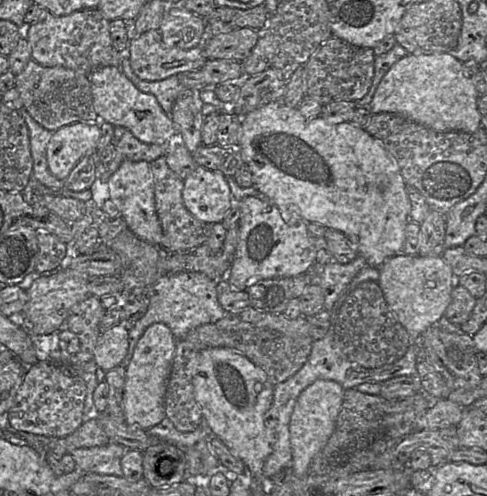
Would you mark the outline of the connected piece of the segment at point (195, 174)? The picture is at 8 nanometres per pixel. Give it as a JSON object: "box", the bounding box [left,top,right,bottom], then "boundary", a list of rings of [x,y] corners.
{"box":[183,165,236,224],"boundary":[[[199,165],[184,180],[183,202],[195,218],[207,224],[222,222],[236,204],[227,177]]]}

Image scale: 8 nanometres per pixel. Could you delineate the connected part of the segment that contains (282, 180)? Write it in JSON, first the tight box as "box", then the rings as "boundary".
{"box":[238,100,411,268],"boundary":[[[283,100],[270,102],[241,118],[238,149],[252,174],[252,187],[280,212],[295,212],[306,222],[342,232],[367,265],[374,268],[403,252],[411,202],[400,167],[381,140],[352,122],[331,123],[322,116],[307,119],[299,108],[289,107]]]}

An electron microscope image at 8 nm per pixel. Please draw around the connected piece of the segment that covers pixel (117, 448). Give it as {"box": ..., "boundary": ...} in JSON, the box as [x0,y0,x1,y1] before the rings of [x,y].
{"box":[70,442,126,477],"boundary":[[[110,442],[105,446],[74,449],[70,454],[75,460],[76,468],[84,473],[121,477],[121,460],[126,450],[124,446]]]}

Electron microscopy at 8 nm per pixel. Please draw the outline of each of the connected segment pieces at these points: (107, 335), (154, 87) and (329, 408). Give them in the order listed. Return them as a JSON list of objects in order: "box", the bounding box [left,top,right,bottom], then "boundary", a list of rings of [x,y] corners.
[{"box":[94,324,129,372],"boundary":[[[120,324],[114,325],[99,335],[94,348],[94,361],[107,372],[122,364],[128,348],[129,331]]]},{"box":[120,45,194,117],"boundary":[[[129,45],[120,52],[120,68],[130,81],[142,92],[154,95],[164,112],[171,117],[175,100],[180,96],[192,96],[194,90],[185,87],[178,75],[172,75],[159,81],[146,81],[139,78],[133,71],[129,58]]]},{"box":[290,380,345,479],"boundary":[[[316,380],[299,395],[290,420],[292,459],[290,477],[306,479],[313,457],[327,444],[336,430],[345,390],[335,381]]]}]

